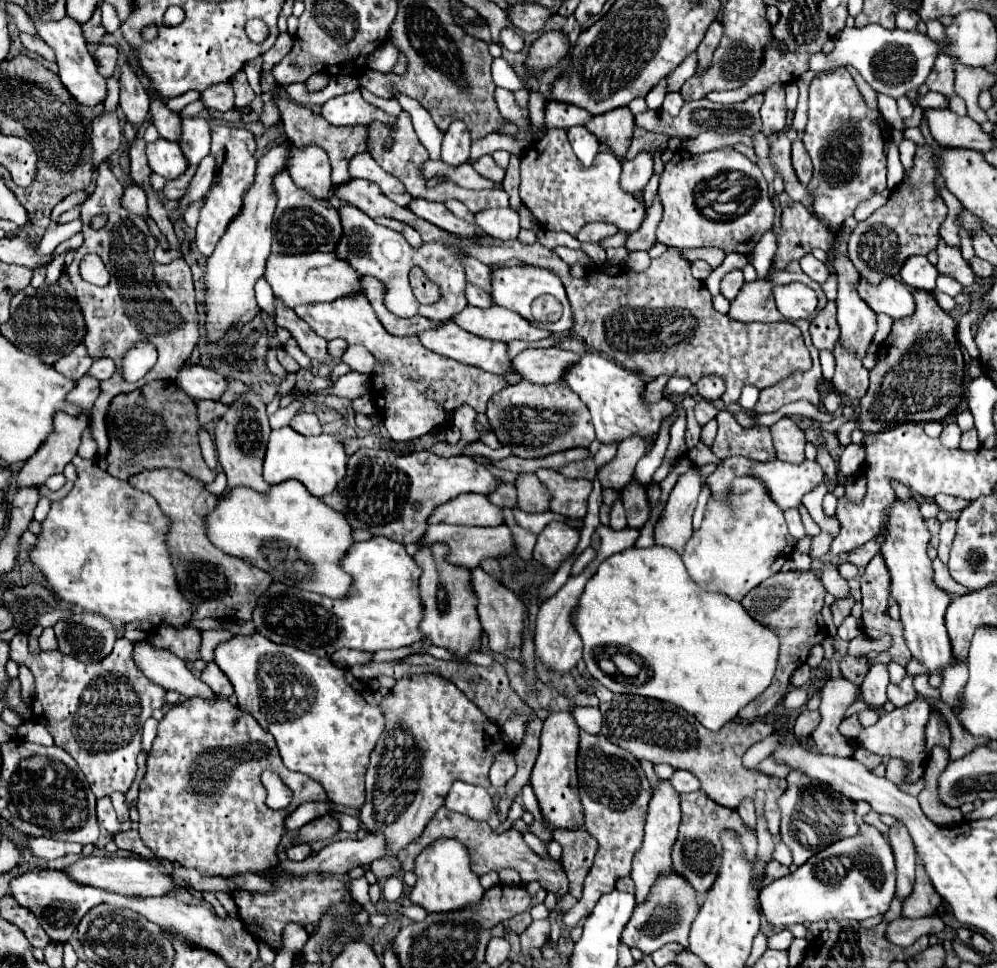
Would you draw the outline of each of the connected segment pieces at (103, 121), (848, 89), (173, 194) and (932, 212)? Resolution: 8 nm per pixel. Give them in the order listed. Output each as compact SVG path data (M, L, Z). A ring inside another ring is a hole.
M104 111L92 121L92 165L108 159L122 145L122 127L116 111Z
M838 67L832 73L816 75L810 83L808 93L810 93L808 125L806 125L806 131L802 137L806 151L810 153L812 163L814 163L814 175L808 185L808 191L814 197L814 211L818 215L822 215L824 219L828 219L832 225L832 231L838 233L840 225L846 221L846 217L854 215L854 209L862 201L866 201L886 189L886 147L884 147L886 139L884 139L882 129L888 129L888 125L886 125L880 109L870 109L866 105L856 81L852 79L852 75L848 73L846 67Z
M186 171L184 175L180 175L180 179L166 179L166 185L164 185L164 189L160 193L166 199L180 199L184 195L184 191L186 191L192 175L194 175L194 171Z
M922 119L922 125L920 125L920 131L922 131L926 143L916 147L914 167L906 173L906 177L902 179L902 183L892 191L888 203L884 207L876 209L868 219L864 219L864 221L860 221L856 225L856 229L852 231L850 241L848 241L848 257L850 257L850 261L854 263L854 267L858 269L858 273L862 277L866 277L870 283L874 283L874 277L872 275L876 275L876 277L882 277L882 275L898 275L902 263L910 255L928 255L928 251L936 249L938 239L940 239L938 229L940 229L940 225L942 225L948 209L946 209L946 203L940 197L940 191L938 191L938 187L934 183L934 179L936 179L936 169L934 169L934 163L932 163L932 141L934 139L932 139L932 135L928 131L928 123L924 123L924 119Z

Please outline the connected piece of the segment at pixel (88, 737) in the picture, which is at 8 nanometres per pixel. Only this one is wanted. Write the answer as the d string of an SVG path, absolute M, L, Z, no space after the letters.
M28 631L18 633L10 641L10 659L26 665L36 679L36 693L34 693L34 703L32 703L34 721L42 723L54 737L54 743L74 757L74 761L78 763L80 771L84 773L90 789L94 791L94 795L98 799L112 795L114 791L126 793L138 771L136 757L140 753L142 725L148 717L152 717L154 709L160 709L166 705L164 703L166 689L148 681L144 677L144 673L134 665L132 641L128 641L126 637L120 637L116 641L112 653L98 663L80 663L72 655L64 655L58 649L34 653L34 651L30 651L28 641L30 641Z

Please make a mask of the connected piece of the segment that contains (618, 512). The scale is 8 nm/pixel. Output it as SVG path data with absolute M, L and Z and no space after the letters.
M616 501L612 511L610 511L610 527L612 529L624 529L626 527L626 515L624 515L624 507L620 501Z

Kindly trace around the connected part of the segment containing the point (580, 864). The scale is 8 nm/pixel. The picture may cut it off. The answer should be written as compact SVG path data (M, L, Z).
M582 827L580 829L556 829L552 835L562 845L562 863L570 881L570 893L576 899L580 899L582 883L594 861L598 843Z

